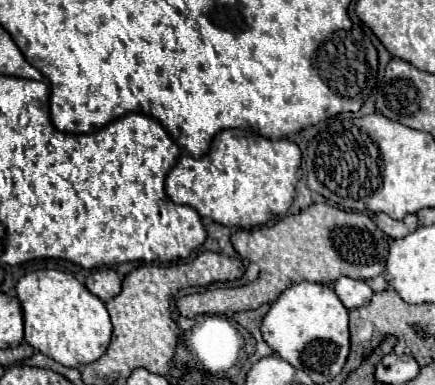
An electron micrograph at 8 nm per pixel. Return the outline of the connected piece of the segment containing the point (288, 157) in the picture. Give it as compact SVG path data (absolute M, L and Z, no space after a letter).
M231 128L215 136L209 154L205 154L203 158L197 160L193 156L181 156L177 166L167 174L165 192L175 204L187 204L195 208L199 216L209 216L211 220L223 226L237 226L237 228L263 226L289 210L295 198L295 186L299 182L299 164L301 164L301 150L297 144L285 138L269 140L259 134L251 134L247 130Z

